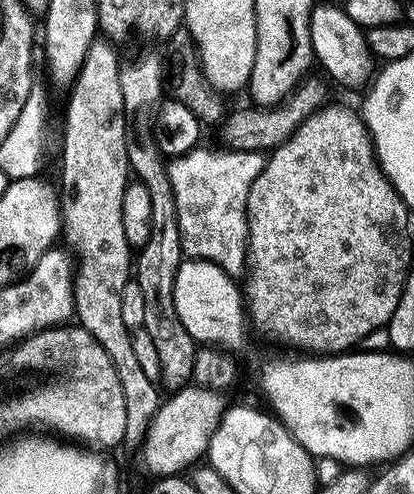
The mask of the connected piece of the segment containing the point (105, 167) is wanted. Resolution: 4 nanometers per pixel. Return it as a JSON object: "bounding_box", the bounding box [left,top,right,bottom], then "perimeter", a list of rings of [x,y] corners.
{"bounding_box":[62,38,161,446],"perimeter":[[[106,38],[95,39],[85,58],[85,66],[81,66],[81,74],[69,89],[67,125],[63,128],[62,235],[65,240],[67,236],[66,247],[77,261],[75,315],[82,328],[105,348],[116,367],[125,394],[126,443],[139,446],[147,439],[153,418],[157,418],[161,395],[160,385],[151,381],[131,341],[133,332],[125,326],[121,311],[123,291],[133,280],[133,249],[129,238],[125,238],[121,211],[133,173],[127,141],[129,121],[125,94],[121,94],[121,59],[114,48],[112,41]]]}

